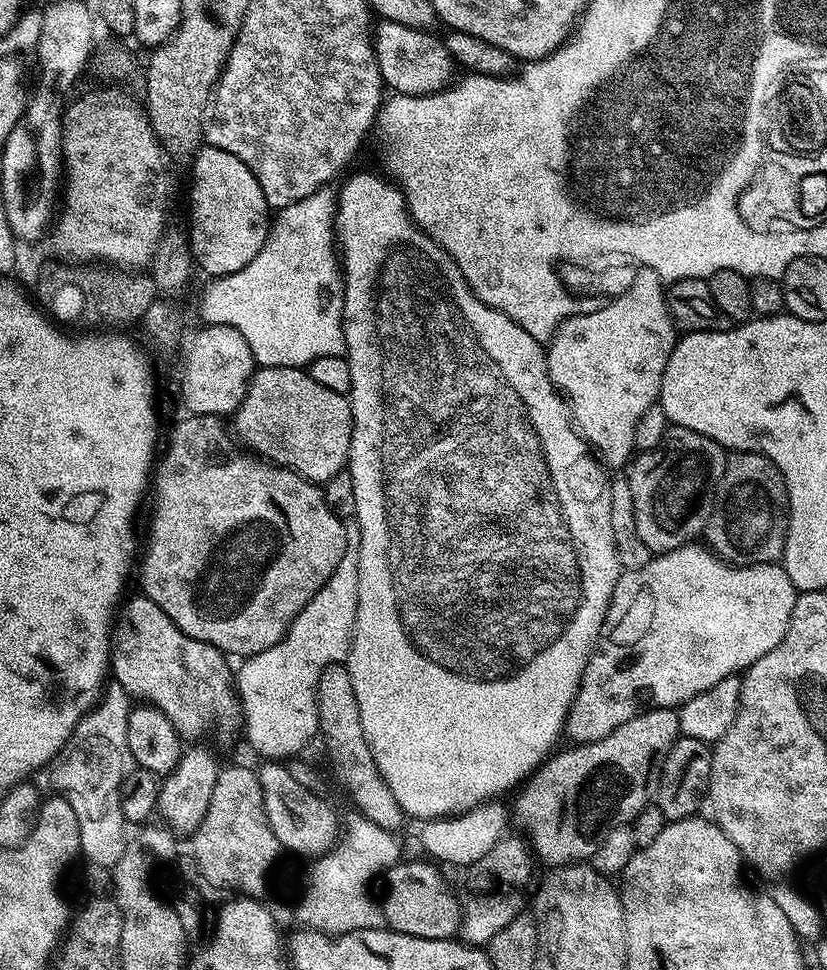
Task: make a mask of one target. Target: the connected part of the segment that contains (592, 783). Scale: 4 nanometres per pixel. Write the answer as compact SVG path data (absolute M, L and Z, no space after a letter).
M649 708L641 712L640 715L630 718L630 722L618 726L618 730L614 730L606 738L589 744L568 746L565 752L557 751L555 755L545 760L532 773L523 789L525 792L520 796L520 816L524 819L524 824L528 827L529 832L536 836L536 844L534 840L535 855L539 859L541 856L548 866L591 861L594 850L598 850L598 846L602 842L602 838L596 838L598 826L606 818L608 810L618 802L620 792L616 788L622 788L620 774L614 780L612 770L620 772L620 768L622 768L624 774L632 780L630 792L642 792L644 790L642 784L646 784L642 778L642 774L646 772L642 766L642 762L644 762L642 756L652 756L652 784L659 788L660 782L654 782L654 776L660 776L660 767L664 764L666 754L672 749L672 743L680 735L680 713L676 708Z

